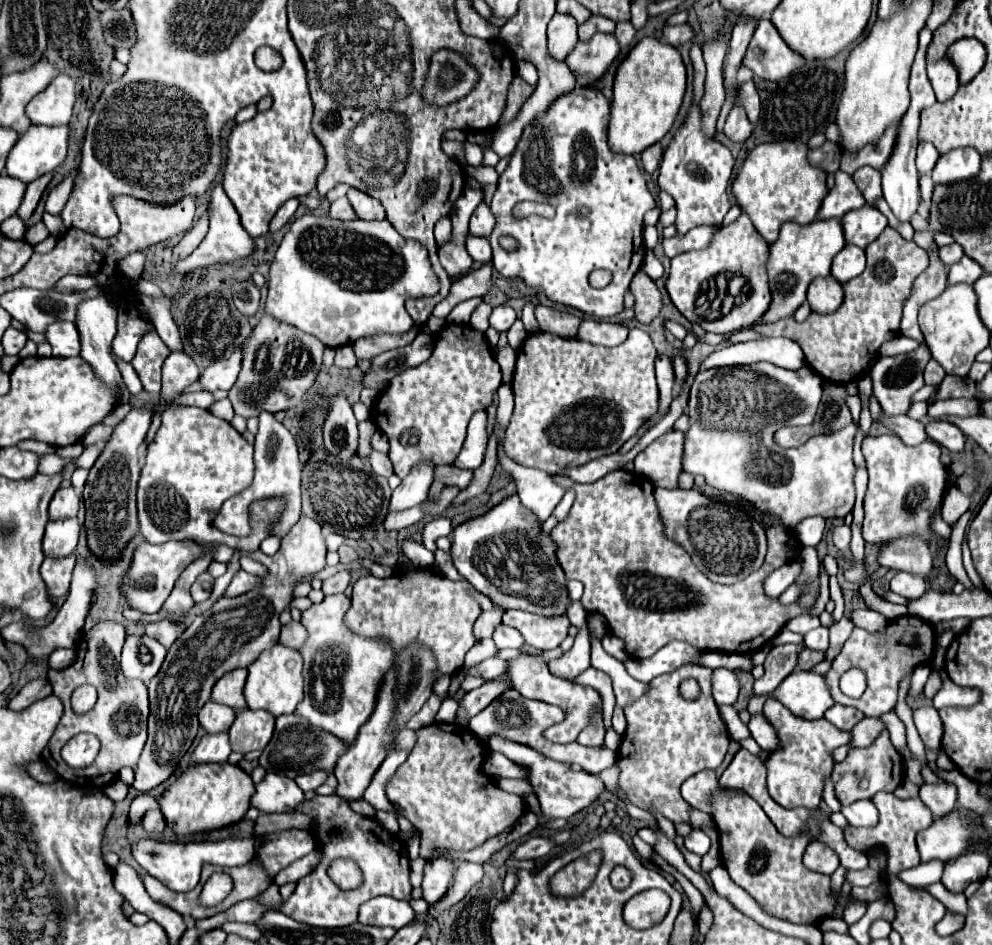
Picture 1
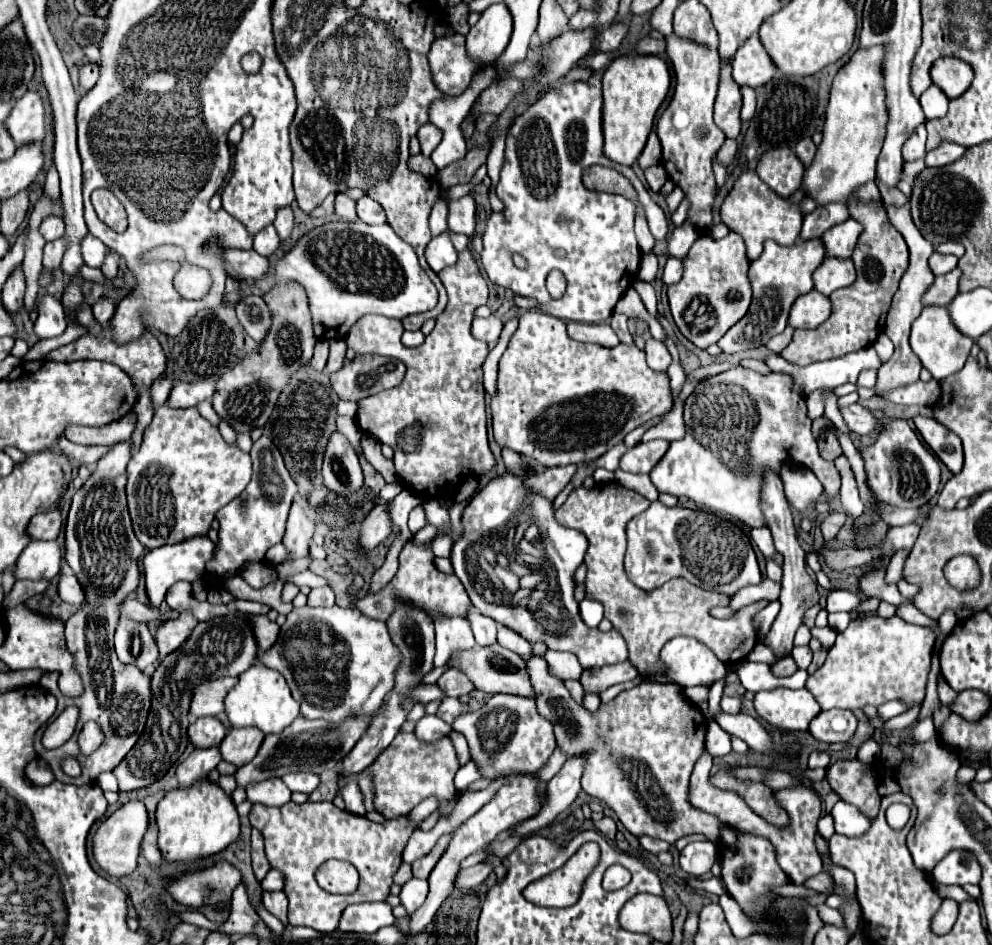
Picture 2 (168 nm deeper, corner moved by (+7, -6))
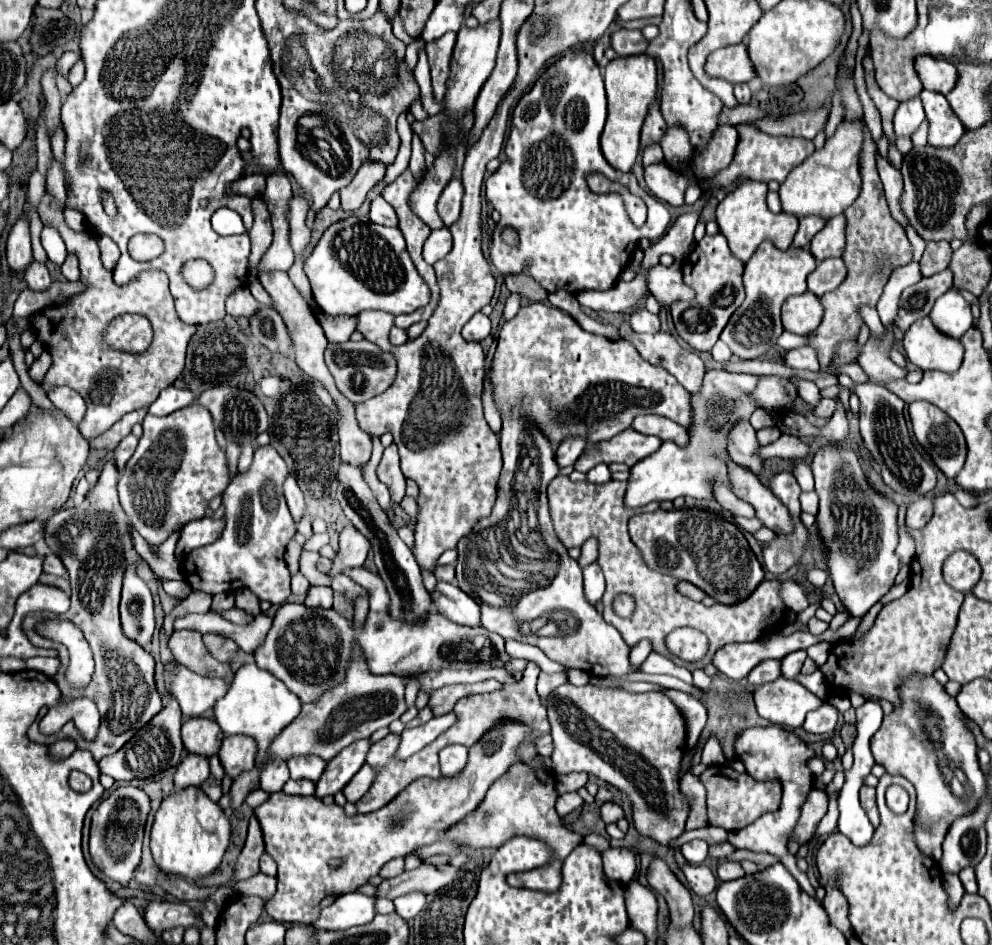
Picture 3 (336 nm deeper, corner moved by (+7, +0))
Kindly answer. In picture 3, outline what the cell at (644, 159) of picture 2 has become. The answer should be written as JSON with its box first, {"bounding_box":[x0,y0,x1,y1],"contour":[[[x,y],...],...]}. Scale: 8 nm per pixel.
{"bounding_box":[640,98,666,148],"contour":[[[656,98],[652,108],[648,108],[648,116],[646,116],[644,126],[642,126],[642,140],[640,140],[642,148],[646,148],[648,144],[654,144],[654,142],[660,142],[664,130],[666,130],[666,124],[664,124],[660,104],[658,104],[658,98]]]}

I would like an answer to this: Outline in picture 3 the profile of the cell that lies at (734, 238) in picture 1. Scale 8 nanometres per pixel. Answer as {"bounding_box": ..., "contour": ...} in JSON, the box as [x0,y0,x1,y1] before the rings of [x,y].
{"bounding_box":[670,234,744,352],"contour":[[[714,234],[714,236],[704,236],[694,246],[682,270],[684,270],[684,282],[696,290],[696,298],[690,302],[672,304],[670,314],[674,320],[676,332],[694,350],[710,352],[720,332],[724,330],[724,324],[728,324],[730,316],[744,300],[744,286],[742,286],[744,264],[732,256],[726,238],[720,234]]]}

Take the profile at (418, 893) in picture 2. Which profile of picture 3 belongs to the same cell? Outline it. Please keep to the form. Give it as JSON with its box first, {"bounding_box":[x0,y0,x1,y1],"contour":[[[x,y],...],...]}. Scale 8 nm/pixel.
{"bounding_box":[394,892,426,920],"contour":[[[410,892],[394,900],[394,910],[400,918],[412,920],[424,908],[424,904],[426,904],[426,896],[422,892]]]}

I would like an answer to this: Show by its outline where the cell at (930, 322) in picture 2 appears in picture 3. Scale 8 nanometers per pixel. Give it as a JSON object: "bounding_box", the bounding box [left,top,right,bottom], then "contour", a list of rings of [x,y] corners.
{"bounding_box":[904,318,964,372],"contour":[[[930,318],[914,322],[904,334],[904,350],[908,360],[920,370],[956,372],[962,364],[964,346],[942,332],[936,332]]]}

